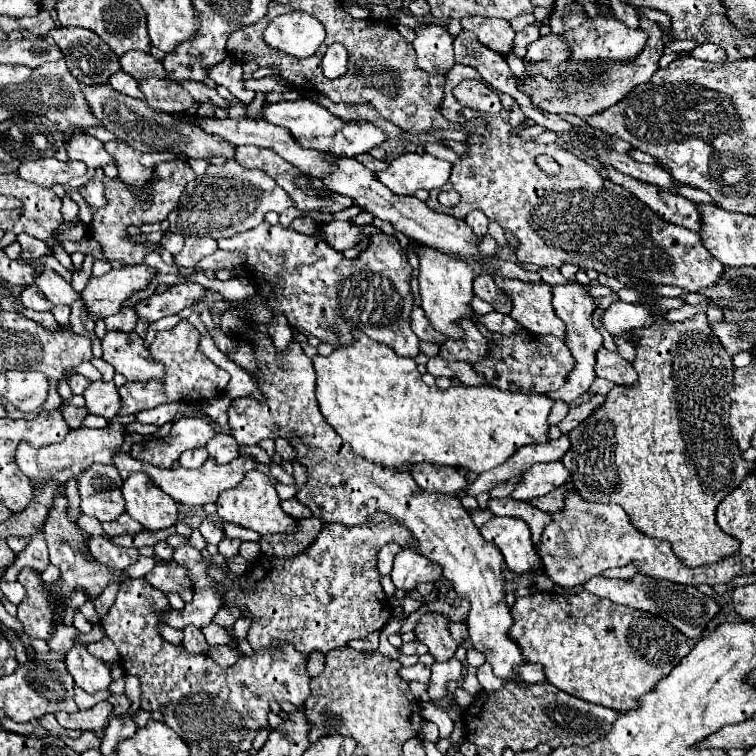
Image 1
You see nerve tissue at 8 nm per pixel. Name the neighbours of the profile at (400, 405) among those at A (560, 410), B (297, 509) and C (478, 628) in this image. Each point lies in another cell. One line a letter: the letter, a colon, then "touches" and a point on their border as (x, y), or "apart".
A: touches (549, 413)
B: apart
C: touches (336, 431)

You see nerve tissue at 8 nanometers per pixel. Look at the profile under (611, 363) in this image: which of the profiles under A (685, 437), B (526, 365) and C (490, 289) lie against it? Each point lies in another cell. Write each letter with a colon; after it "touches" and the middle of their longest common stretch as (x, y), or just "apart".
A: touches (631, 383)
B: apart
C: apart

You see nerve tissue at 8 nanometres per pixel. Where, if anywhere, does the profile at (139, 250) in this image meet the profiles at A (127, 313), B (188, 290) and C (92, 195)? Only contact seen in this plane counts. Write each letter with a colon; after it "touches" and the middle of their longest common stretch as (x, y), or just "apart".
A: apart
B: apart
C: touches (103, 195)

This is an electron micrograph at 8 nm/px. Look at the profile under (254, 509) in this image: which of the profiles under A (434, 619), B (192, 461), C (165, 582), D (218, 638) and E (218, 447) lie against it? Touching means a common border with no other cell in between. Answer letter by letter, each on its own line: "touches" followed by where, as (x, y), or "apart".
A: apart
B: apart
C: apart
D: apart
E: apart

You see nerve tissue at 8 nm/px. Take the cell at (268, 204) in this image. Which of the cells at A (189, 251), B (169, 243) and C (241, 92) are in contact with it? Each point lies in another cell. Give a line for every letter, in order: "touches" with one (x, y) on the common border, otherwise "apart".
A: touches (201, 236)
B: touches (176, 233)
C: apart

